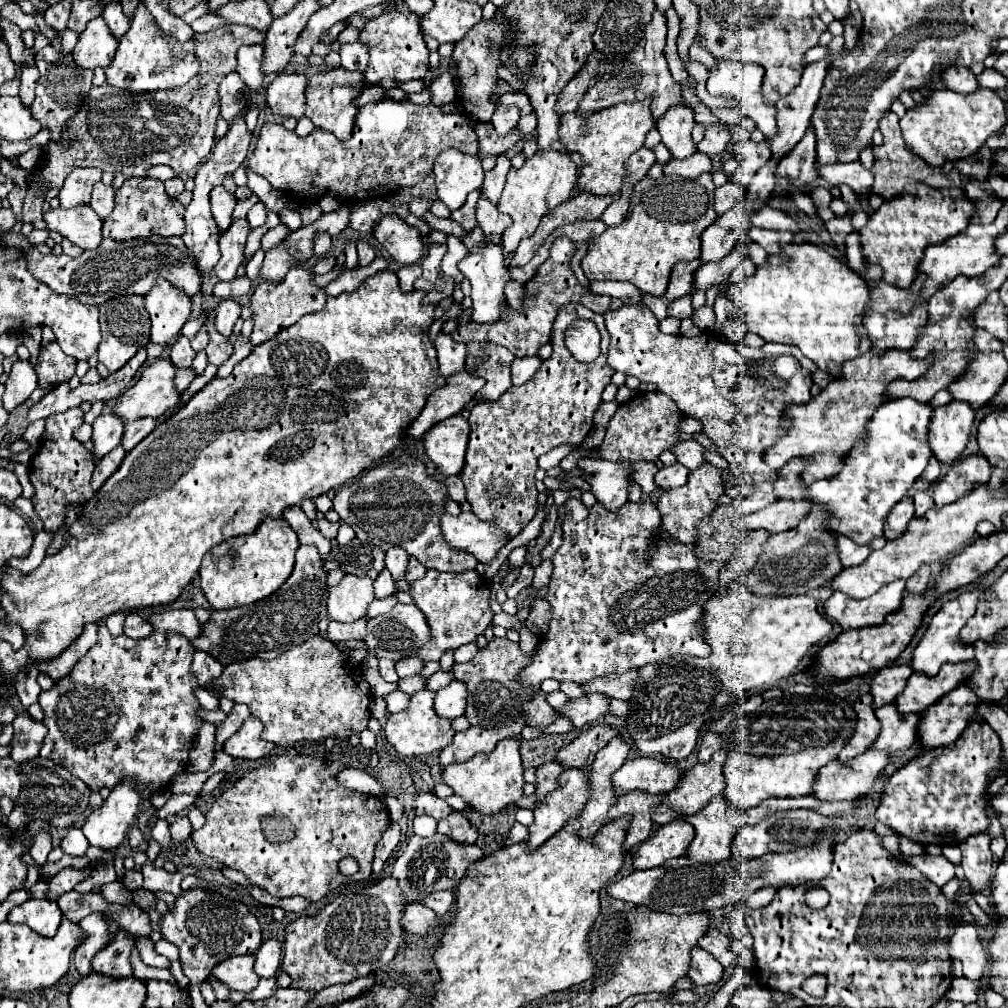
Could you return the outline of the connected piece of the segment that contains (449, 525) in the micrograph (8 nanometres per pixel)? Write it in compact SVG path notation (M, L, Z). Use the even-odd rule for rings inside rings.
M444 512L440 520L440 530L452 550L468 552L484 564L490 564L492 558L506 544L506 534L500 528L480 520L472 512L458 516Z

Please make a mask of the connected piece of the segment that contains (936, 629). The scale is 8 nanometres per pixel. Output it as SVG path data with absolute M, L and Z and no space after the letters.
M990 590L984 592L964 592L960 594L956 600L948 600L944 602L944 606L932 616L922 640L918 642L918 646L912 652L912 664L910 668L914 672L922 672L922 674L938 674L940 666L946 662L964 662L964 660L974 660L974 646L962 646L958 640L958 634L962 630L962 626L968 622L968 618L972 618L972 614L976 612L976 602L980 598L992 598Z

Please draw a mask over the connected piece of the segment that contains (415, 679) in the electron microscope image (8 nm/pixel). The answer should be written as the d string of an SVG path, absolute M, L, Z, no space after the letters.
M416 674L416 676L408 676L408 678L398 680L398 690L402 690L402 692L408 694L408 696L412 696L414 692L424 690L424 682L426 682L426 678L422 678L420 674Z

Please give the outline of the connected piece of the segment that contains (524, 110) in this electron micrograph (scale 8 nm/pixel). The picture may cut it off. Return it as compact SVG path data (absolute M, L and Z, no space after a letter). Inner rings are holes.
M523 92L507 93L503 96L498 96L496 100L496 106L499 105L514 105L520 110L520 114L530 114L532 112L532 106L530 106L530 100L528 95ZM528 102L528 106L524 106Z

